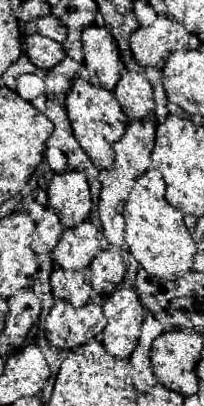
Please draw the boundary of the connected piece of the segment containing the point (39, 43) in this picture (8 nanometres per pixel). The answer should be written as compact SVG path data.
M32 31L30 35L26 35L24 51L38 69L50 69L64 57L62 45L50 37L40 35L38 31Z

